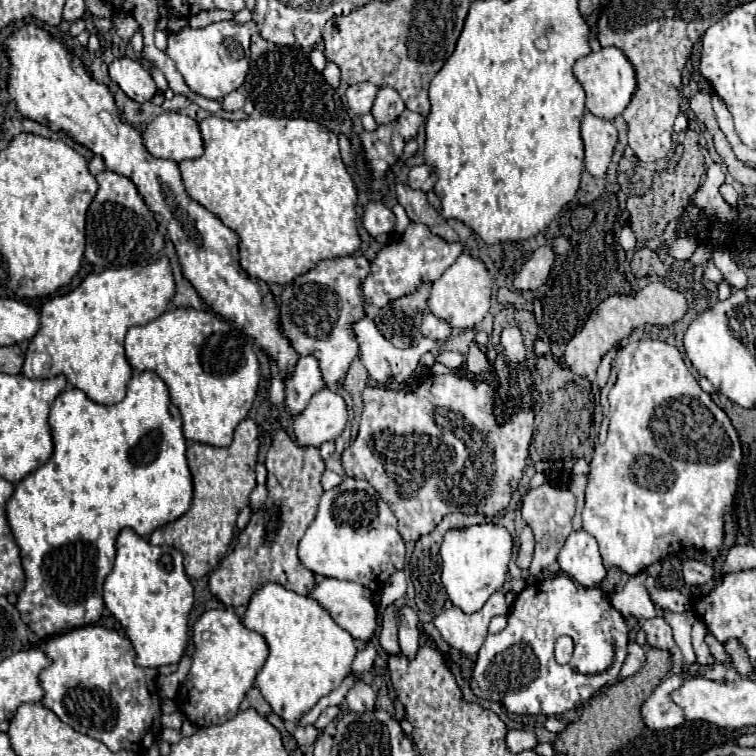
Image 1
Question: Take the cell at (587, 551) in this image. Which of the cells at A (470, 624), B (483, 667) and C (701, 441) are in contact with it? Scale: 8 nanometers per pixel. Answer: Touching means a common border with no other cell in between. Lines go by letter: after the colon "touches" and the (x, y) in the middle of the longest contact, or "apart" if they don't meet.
A: apart
B: touches (578, 582)
C: touches (597, 546)

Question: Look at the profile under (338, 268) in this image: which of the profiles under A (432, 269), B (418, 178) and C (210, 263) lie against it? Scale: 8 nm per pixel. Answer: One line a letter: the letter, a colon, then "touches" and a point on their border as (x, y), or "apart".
A: touches (360, 288)
B: apart
C: touches (282, 332)

